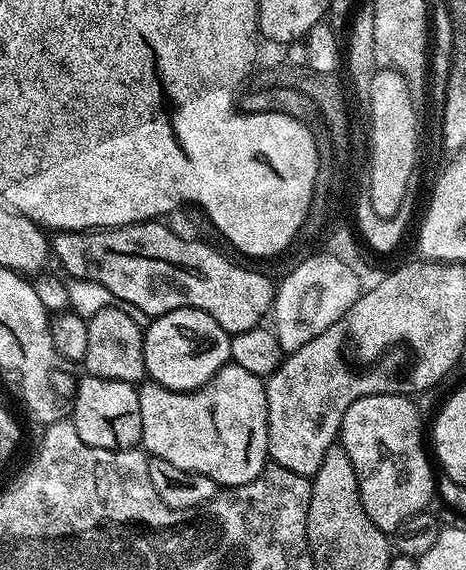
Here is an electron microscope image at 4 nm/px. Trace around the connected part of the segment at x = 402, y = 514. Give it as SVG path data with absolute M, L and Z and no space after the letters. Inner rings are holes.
M380 393L355 399L343 415L339 434L339 443L344 446L347 455L351 455L351 467L355 467L363 511L367 511L367 519L371 519L371 523L387 535L396 534L403 522L415 514L426 512L430 508L429 500L435 497L434 466L426 442L425 445L421 442L421 417L409 401L412 400L408 396L399 393Z

